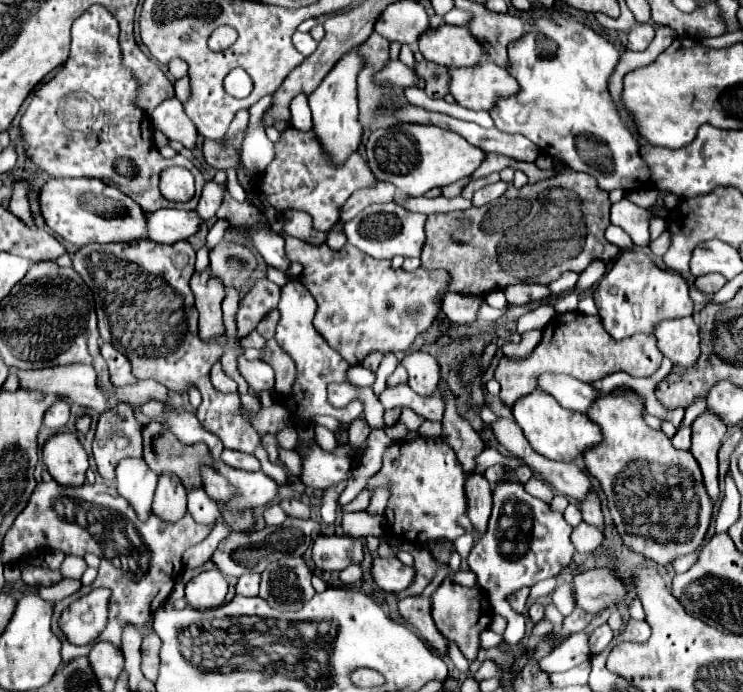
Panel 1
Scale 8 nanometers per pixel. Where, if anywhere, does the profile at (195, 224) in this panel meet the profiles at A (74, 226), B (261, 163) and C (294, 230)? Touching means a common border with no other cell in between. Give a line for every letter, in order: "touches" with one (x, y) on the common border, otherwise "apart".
A: touches (146, 224)
B: apart
C: apart

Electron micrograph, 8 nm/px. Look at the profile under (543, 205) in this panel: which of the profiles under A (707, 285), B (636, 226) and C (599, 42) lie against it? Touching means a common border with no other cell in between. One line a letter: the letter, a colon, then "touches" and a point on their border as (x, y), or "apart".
A: apart
B: touches (609, 213)
C: touches (589, 175)

